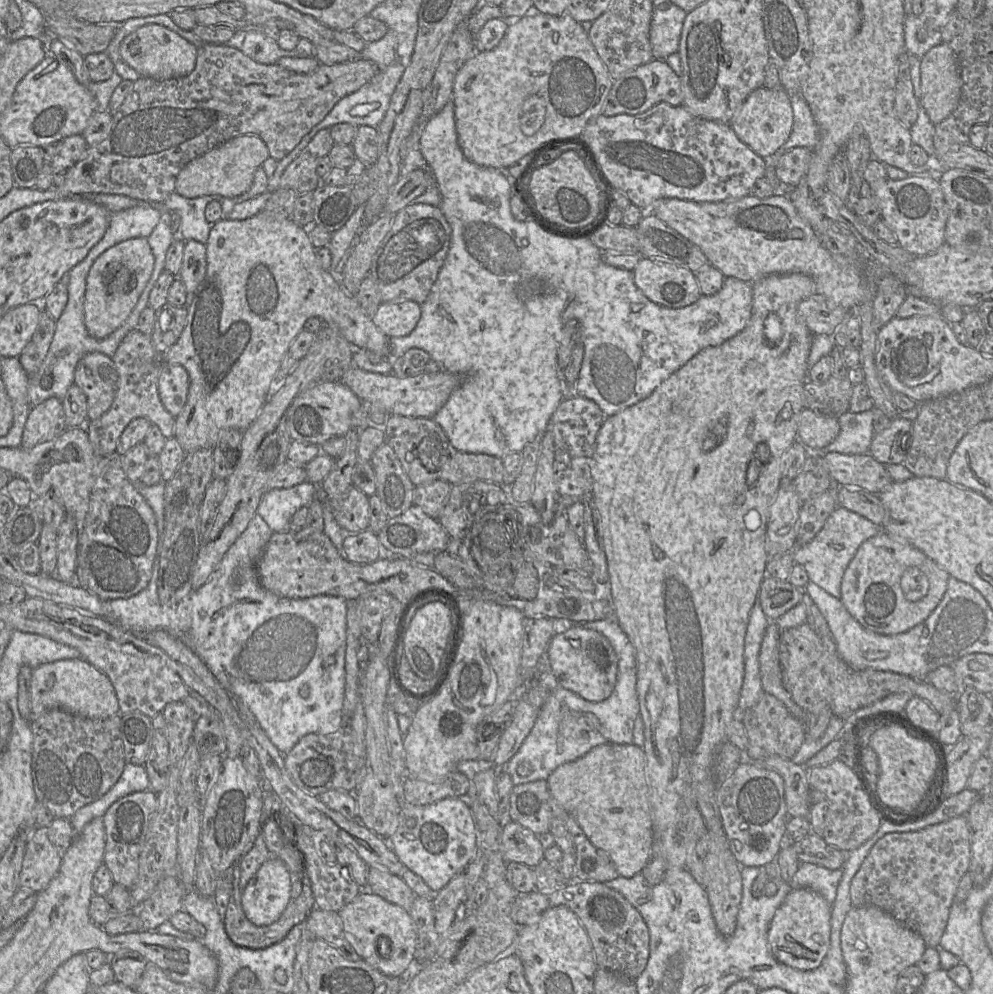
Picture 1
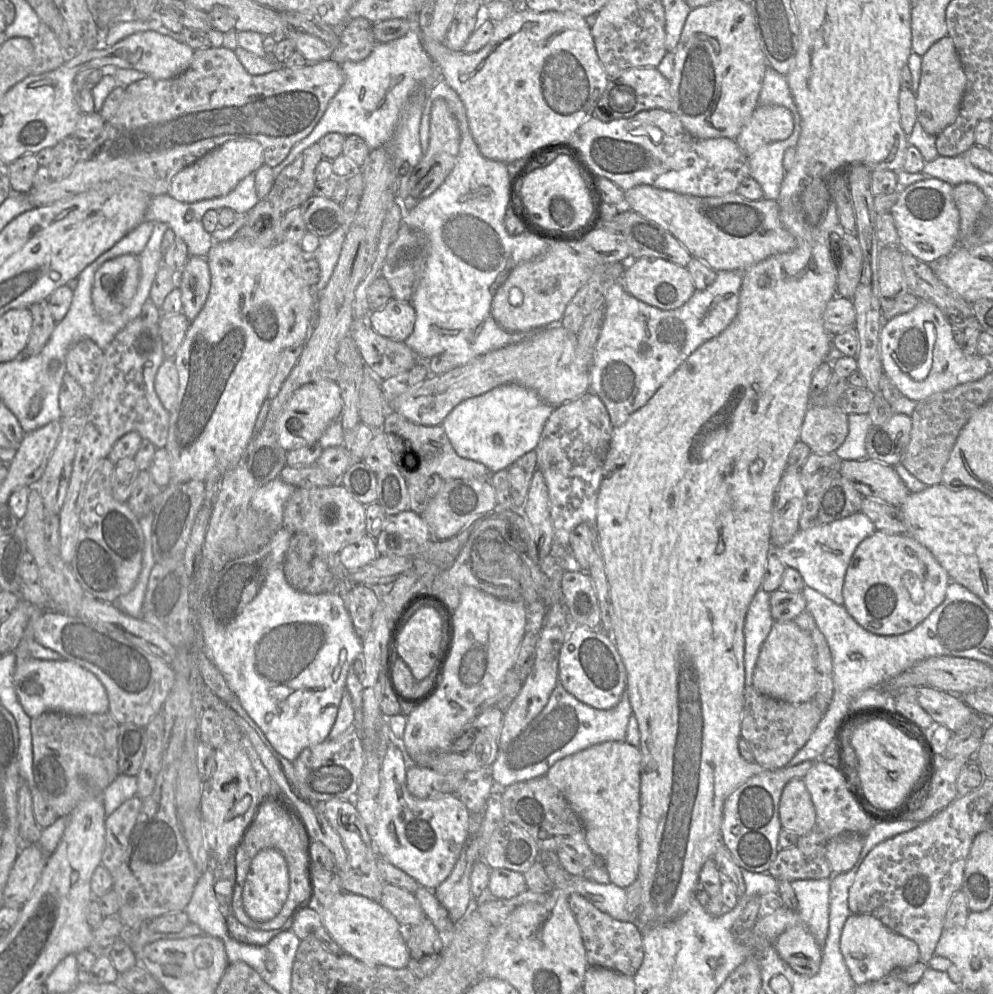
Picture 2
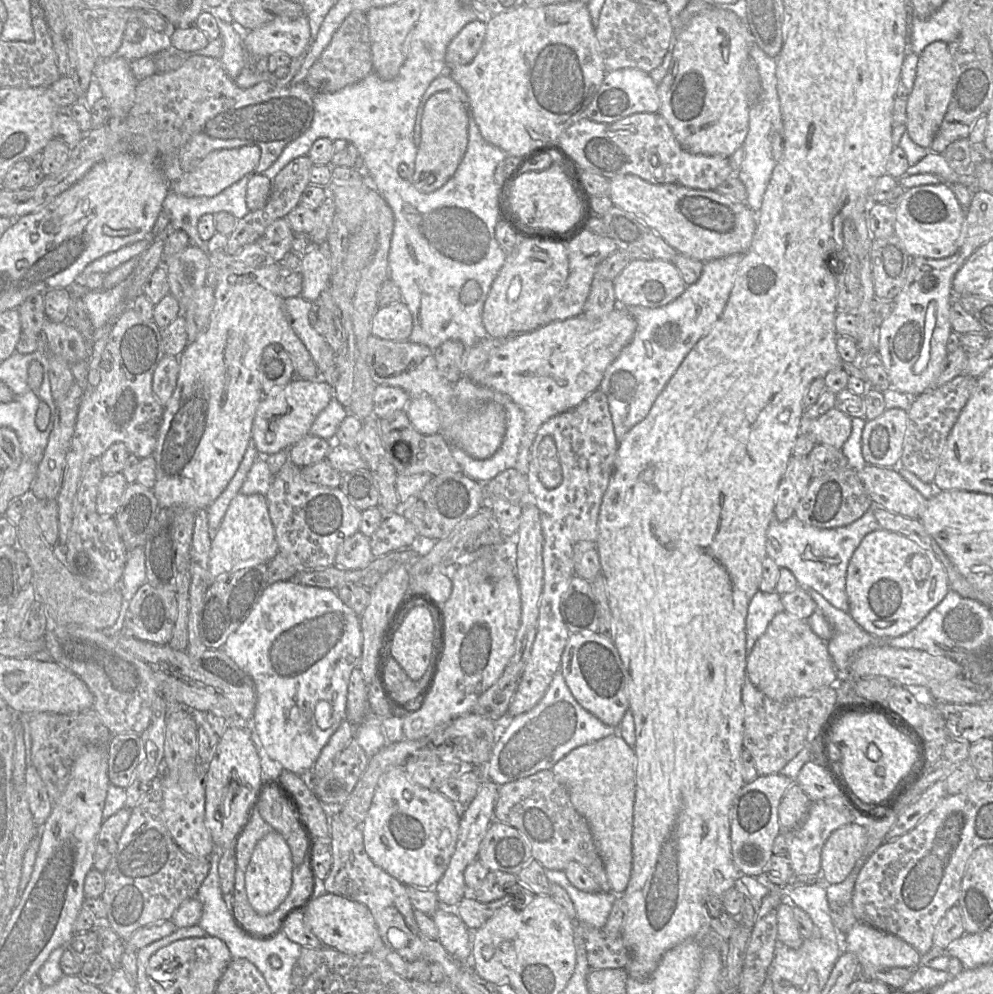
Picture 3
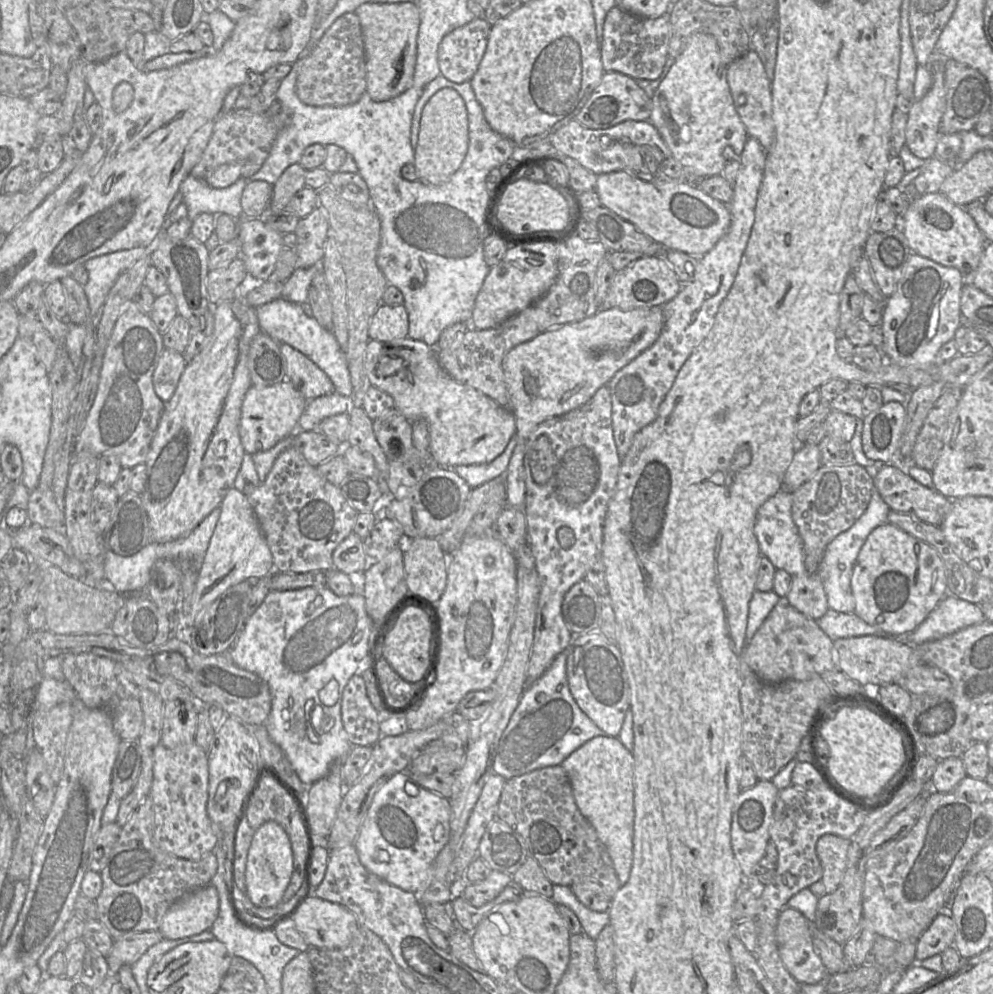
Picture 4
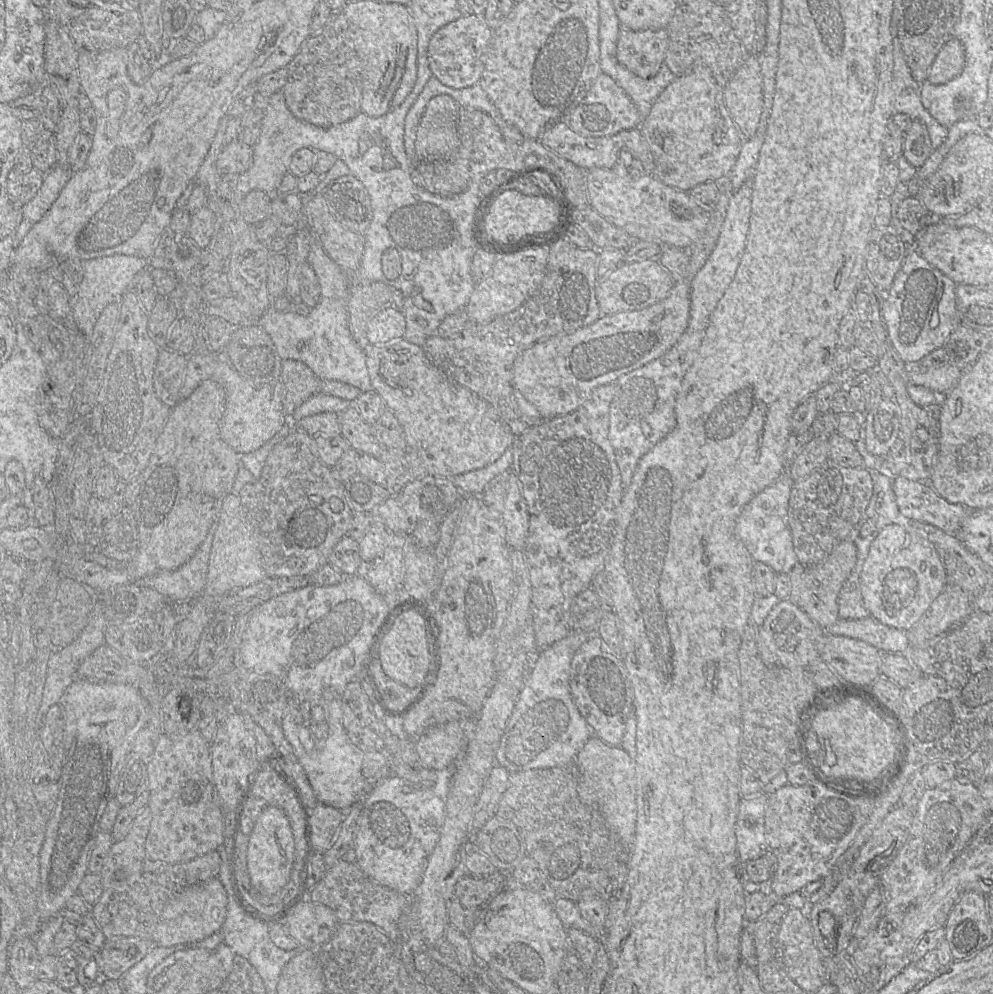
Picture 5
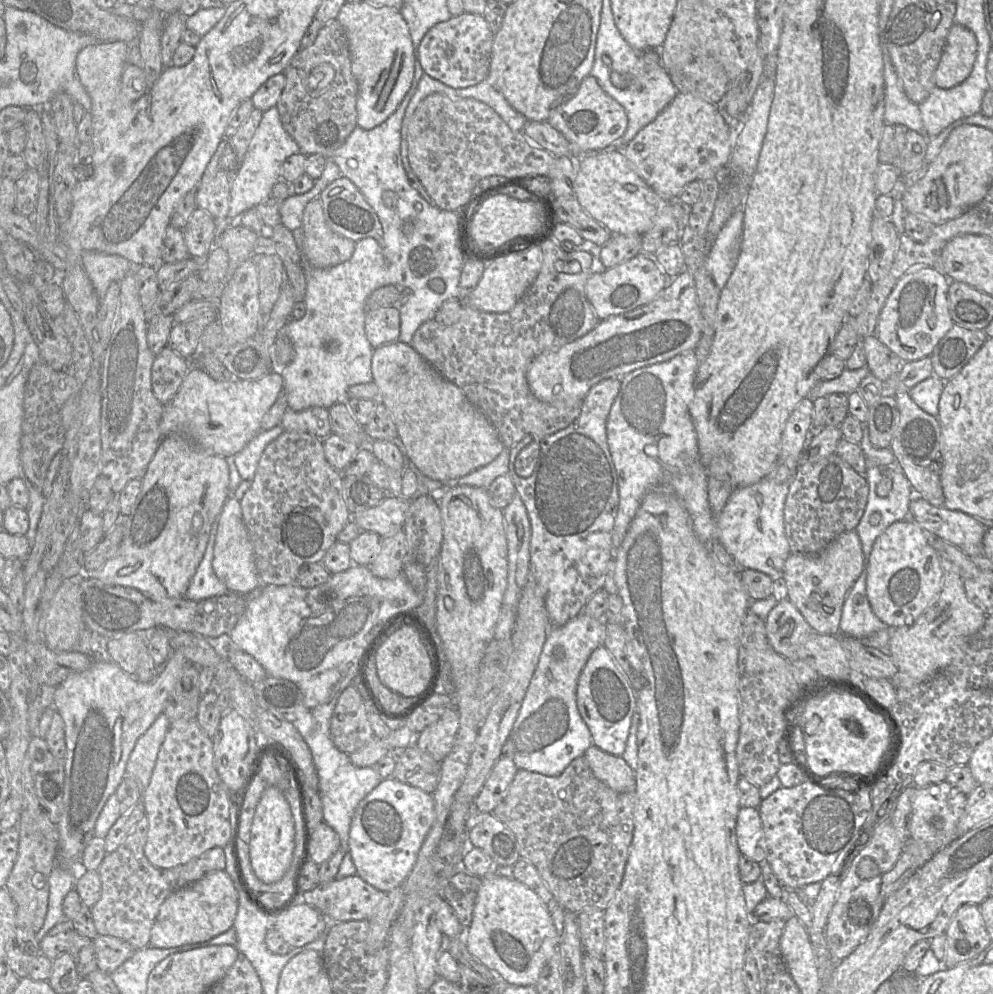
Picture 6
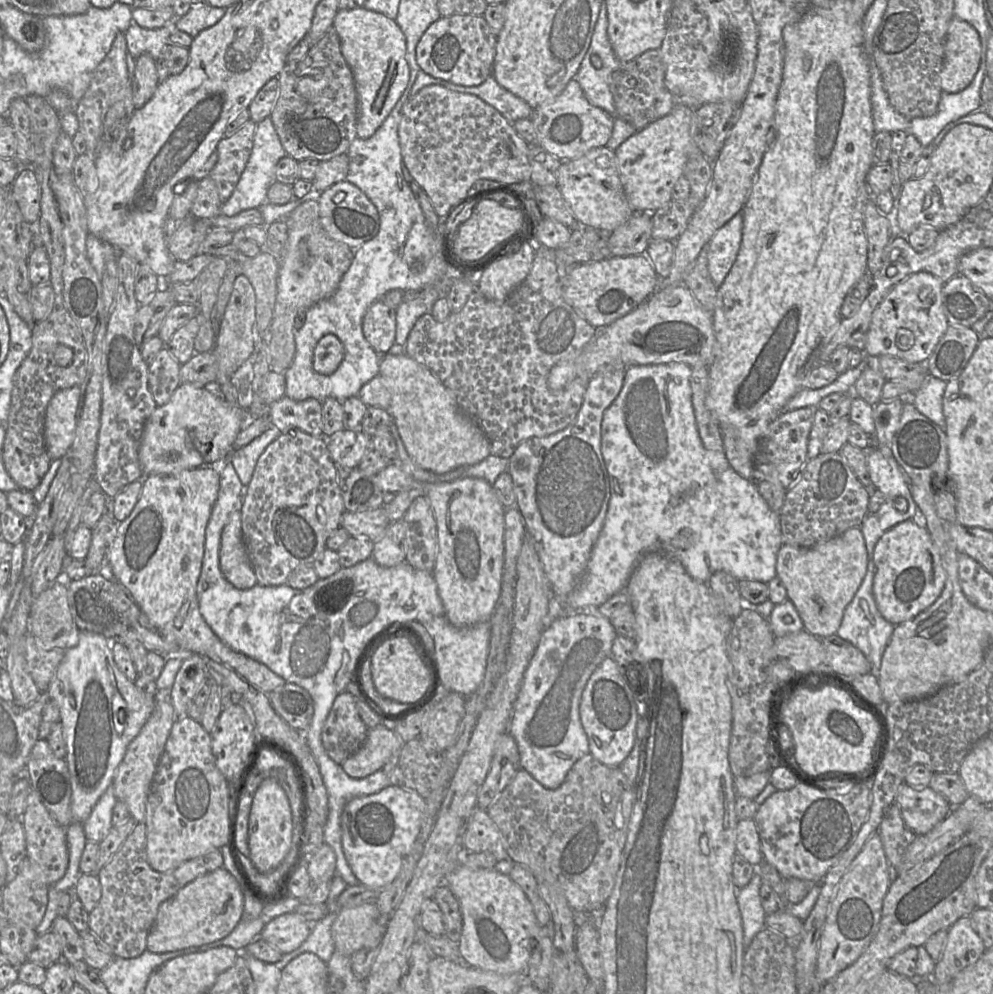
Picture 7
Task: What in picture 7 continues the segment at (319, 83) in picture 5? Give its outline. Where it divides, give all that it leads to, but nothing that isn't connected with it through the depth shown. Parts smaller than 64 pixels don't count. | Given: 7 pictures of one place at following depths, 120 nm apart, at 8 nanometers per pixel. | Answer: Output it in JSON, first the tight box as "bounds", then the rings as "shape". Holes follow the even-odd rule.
{"bounds":[270,26,357,161],"shape":[[[331,26],[315,44],[312,44],[307,54],[298,62],[286,63],[279,75],[279,91],[270,118],[279,136],[286,154],[296,161],[315,158],[326,161],[346,153],[351,142],[357,137],[357,93],[352,71],[341,52],[340,39],[337,31]],[[322,69],[330,71],[330,81],[322,92],[314,98],[304,98],[295,90],[295,84],[300,77],[321,73]]]}

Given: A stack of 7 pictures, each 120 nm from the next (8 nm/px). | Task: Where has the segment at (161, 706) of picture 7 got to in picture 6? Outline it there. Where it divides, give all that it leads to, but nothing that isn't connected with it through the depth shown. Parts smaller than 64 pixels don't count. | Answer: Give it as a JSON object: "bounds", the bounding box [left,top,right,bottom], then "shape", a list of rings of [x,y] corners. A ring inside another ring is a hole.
{"bounds":[126,713,170,790],"shape":[[[162,713],[137,740],[126,764],[126,774],[136,777],[143,790],[148,786],[157,755],[170,727],[169,718]]]}

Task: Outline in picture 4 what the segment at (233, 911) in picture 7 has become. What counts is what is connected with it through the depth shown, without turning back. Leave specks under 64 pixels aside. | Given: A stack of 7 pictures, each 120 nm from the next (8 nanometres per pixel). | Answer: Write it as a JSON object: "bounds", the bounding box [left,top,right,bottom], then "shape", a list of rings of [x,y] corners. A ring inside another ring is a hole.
{"bounds":[159,884,219,939],"shape":[[[212,884],[189,892],[167,910],[159,931],[164,939],[180,939],[210,930],[219,913],[219,896]]]}

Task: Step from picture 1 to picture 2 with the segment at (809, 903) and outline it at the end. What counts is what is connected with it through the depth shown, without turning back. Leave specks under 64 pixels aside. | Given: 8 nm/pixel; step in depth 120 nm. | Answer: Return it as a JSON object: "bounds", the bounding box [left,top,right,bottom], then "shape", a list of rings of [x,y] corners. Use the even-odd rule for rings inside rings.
{"bounds":[774,927,822,977],"shape":[[[803,927],[785,930],[775,941],[774,948],[795,972],[810,977],[819,971],[822,948]]]}

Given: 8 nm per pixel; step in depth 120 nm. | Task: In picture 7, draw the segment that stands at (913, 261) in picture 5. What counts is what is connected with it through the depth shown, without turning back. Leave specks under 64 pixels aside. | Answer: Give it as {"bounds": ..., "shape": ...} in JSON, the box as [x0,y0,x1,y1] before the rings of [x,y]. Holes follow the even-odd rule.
{"bounds":[863,272,949,365],"shape":[[[917,272],[896,284],[874,310],[863,352],[872,360],[893,356],[924,365],[946,332],[949,322],[943,310],[943,282],[928,272]]]}

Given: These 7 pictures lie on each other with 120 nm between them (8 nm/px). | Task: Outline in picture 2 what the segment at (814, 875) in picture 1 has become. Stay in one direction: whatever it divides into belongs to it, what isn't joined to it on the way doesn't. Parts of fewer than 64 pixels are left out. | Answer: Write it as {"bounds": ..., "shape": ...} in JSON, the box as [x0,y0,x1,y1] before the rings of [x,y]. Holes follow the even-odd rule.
{"bounds":[791,879,830,948],"shape":[[[830,879],[794,880],[791,887],[798,906],[795,910],[801,918],[801,926],[806,929],[823,948],[829,928]]]}

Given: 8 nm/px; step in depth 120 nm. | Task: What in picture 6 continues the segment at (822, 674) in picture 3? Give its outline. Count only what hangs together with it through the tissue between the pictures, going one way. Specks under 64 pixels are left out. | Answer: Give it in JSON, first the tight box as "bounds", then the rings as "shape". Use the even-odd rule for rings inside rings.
{"bounds":[765,599,815,661],"shape":[[[788,599],[777,602],[765,624],[769,643],[778,654],[789,661],[798,660],[800,639],[815,632]]]}

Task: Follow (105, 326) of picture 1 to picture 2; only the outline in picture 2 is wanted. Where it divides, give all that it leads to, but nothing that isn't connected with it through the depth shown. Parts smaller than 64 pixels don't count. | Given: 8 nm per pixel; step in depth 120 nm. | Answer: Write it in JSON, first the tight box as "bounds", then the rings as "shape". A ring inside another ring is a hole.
{"bounds":[92,254,140,318],"shape":[[[125,254],[105,261],[95,272],[92,302],[102,318],[114,317],[134,297],[140,279],[138,255]]]}

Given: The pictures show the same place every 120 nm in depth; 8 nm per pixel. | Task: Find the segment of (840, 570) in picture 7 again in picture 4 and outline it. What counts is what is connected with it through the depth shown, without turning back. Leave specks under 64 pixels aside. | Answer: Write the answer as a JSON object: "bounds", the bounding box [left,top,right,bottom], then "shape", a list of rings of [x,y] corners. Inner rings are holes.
{"bounds":[786,572,829,620],"shape":[[[817,572],[792,577],[786,600],[813,620],[821,618],[829,609],[827,596]]]}

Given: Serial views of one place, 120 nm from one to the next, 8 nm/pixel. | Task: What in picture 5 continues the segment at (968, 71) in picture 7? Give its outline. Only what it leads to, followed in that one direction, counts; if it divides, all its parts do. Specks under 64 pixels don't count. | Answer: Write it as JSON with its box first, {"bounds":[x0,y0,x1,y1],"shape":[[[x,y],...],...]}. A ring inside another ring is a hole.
{"bounds":[928,36,965,84],"shape":[[[951,36],[936,56],[928,76],[932,84],[945,84],[961,74],[965,67],[965,48]]]}

